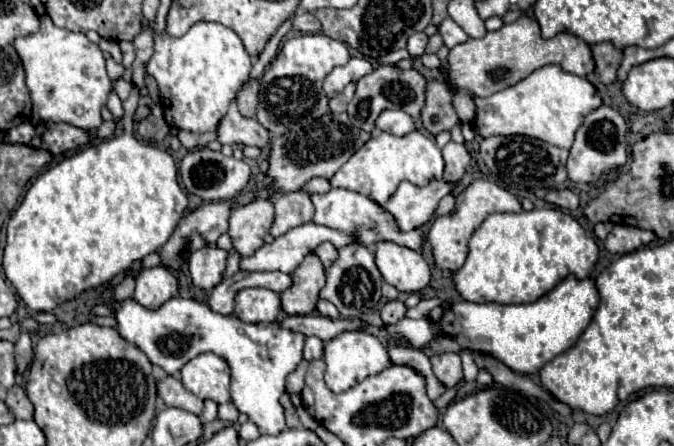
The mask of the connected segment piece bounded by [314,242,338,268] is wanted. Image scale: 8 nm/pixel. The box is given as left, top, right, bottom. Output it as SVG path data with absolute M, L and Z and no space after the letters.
M324 242L324 244L320 244L320 246L314 250L314 254L316 254L316 256L322 260L324 268L328 268L328 264L332 264L332 260L336 260L336 256L338 256L338 250L336 250L332 244Z

